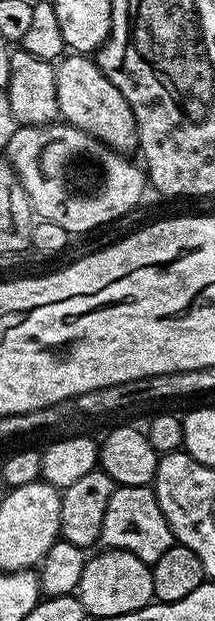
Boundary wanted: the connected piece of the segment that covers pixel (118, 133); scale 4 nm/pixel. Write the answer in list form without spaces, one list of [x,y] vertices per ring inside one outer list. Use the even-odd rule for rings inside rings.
[[[71,53],[58,60],[55,67],[56,101],[62,122],[89,133],[106,147],[113,147],[120,153],[127,153],[136,146],[135,114],[121,97],[121,89],[101,73],[98,62],[83,53]]]

